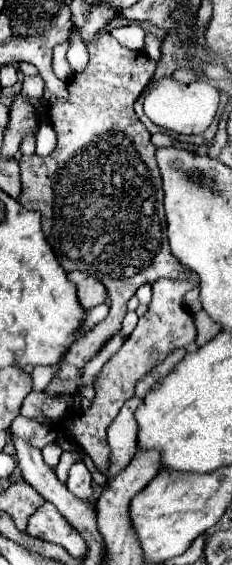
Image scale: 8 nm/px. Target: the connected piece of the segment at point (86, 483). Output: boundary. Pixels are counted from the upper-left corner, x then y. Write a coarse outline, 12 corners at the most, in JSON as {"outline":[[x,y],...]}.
{"outline":[[76,462],[66,486],[94,506],[92,476],[84,462]]}

